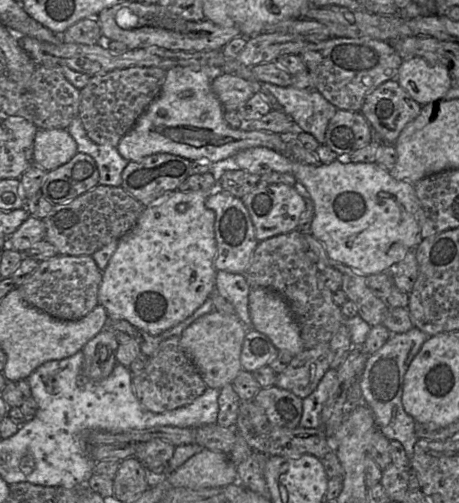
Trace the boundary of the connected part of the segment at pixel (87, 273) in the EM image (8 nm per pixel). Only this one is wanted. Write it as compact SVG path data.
M57 255L39 263L35 272L22 285L18 286L23 300L60 320L78 320L92 311L98 302L98 292L102 280L102 271L90 255Z

